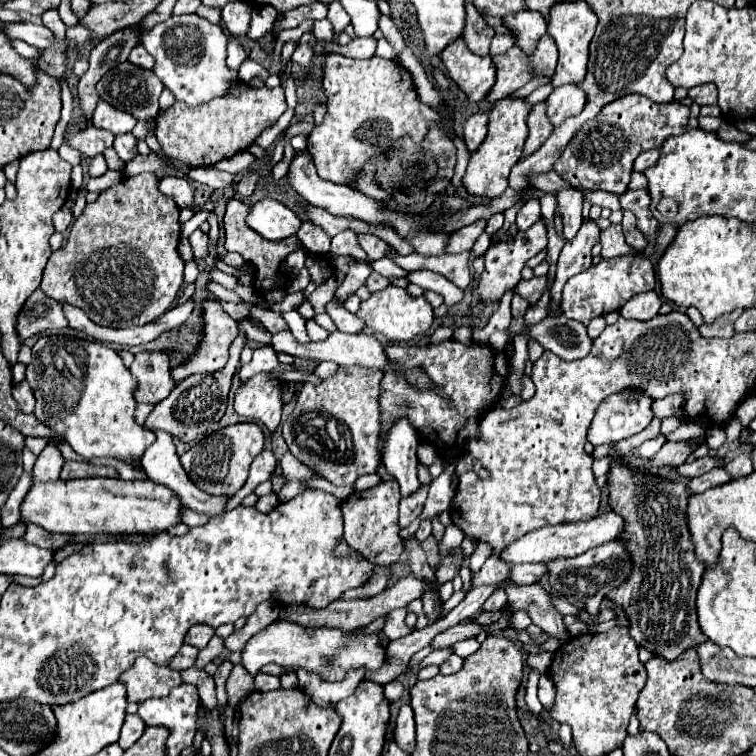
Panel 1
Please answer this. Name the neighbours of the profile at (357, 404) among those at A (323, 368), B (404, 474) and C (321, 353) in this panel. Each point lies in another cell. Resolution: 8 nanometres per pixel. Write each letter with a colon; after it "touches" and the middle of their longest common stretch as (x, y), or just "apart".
A: touches (332, 374)
B: touches (380, 451)
C: touches (362, 366)

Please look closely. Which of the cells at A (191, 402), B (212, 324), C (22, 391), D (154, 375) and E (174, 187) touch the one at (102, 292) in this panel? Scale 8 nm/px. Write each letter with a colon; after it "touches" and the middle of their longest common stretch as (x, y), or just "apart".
A: apart
B: apart
C: apart
D: apart
E: touches (167, 195)

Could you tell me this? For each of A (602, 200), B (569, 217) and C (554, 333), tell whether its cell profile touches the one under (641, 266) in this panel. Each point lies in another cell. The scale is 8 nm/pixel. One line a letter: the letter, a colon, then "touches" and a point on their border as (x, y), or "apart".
A: apart
B: apart
C: touches (572, 318)

